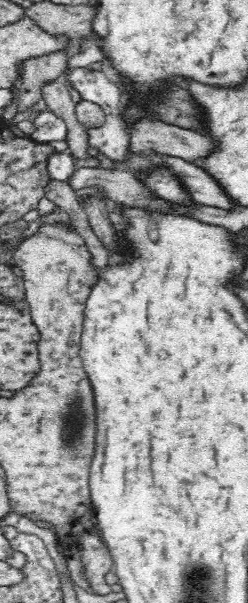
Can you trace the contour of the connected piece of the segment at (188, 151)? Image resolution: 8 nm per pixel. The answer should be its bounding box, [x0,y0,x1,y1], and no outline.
[127,118,218,162]

